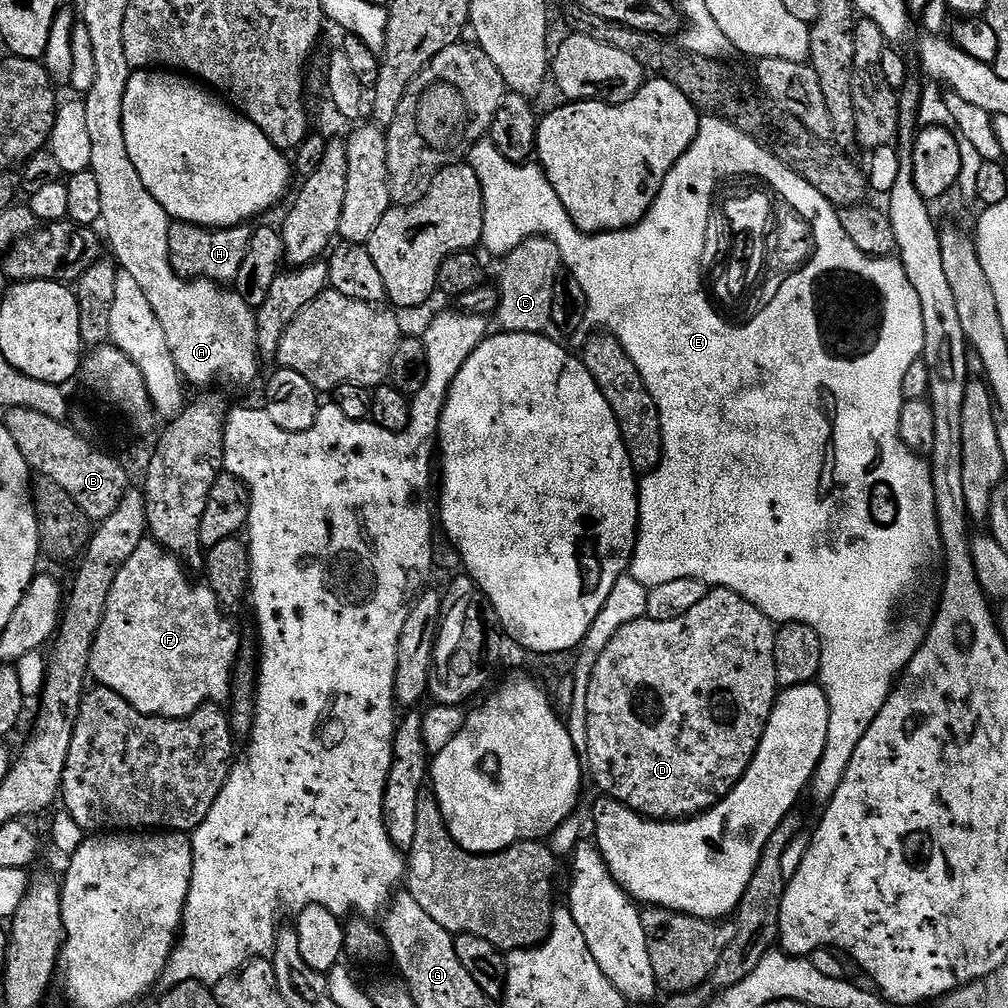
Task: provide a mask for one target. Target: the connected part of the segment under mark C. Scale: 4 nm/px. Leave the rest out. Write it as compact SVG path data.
M531 236L524 240L513 252L503 257L500 268L500 305L494 313L500 319L499 327L505 332L530 334L543 333L552 322L552 303L554 286L562 275L562 261L558 246L546 236Z

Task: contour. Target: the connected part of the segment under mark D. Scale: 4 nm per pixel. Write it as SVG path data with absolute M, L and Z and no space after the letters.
M712 588L705 591L702 602L693 606L682 618L673 618L671 622L654 622L647 618L630 622L622 626L609 645L597 660L586 703L586 730L588 742L586 751L586 768L592 771L592 780L601 788L603 795L619 804L625 804L639 816L649 820L686 820L706 812L719 802L725 800L734 790L736 783L743 778L758 746L762 742L762 734L768 725L772 707L776 704L778 685L776 682L776 663L774 662L774 646L776 645L777 625L758 610L746 598L734 594L734 590Z

